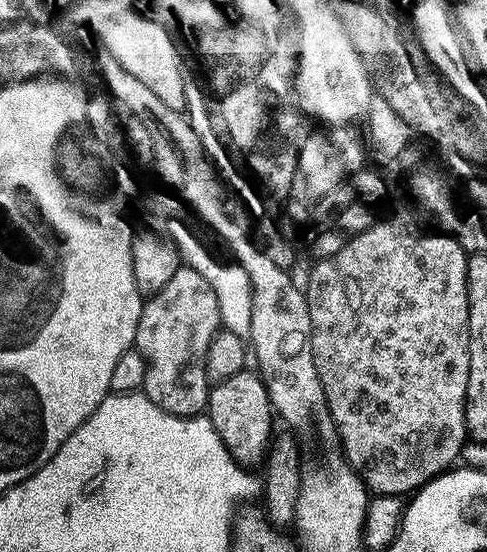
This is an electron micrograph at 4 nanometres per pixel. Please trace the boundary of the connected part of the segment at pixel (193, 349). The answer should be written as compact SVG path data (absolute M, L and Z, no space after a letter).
M188 266L175 270L167 284L142 303L135 347L145 359L147 366L143 391L150 402L158 408L164 408L173 416L195 416L206 411L211 388L207 383L206 365L203 361L206 359L209 344L221 327L219 302L215 290L211 290L207 278L203 278L199 270Z

